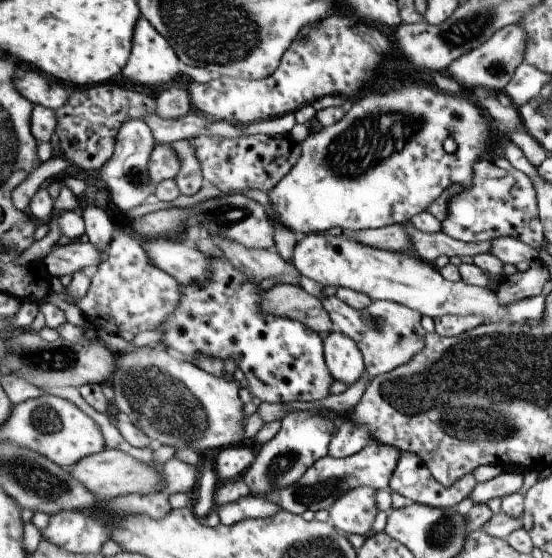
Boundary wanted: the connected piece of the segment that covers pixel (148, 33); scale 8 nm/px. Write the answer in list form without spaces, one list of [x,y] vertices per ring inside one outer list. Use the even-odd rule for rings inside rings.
[[[139,16],[135,30],[133,30],[133,44],[127,64],[123,67],[122,75],[131,82],[143,86],[161,86],[170,81],[181,79],[181,62],[176,52],[160,32],[143,16]]]

